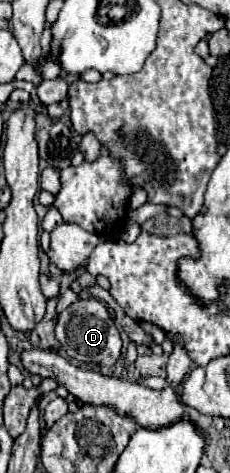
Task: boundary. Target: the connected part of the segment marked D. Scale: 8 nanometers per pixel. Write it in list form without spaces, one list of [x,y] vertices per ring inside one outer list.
[[[79,298],[69,308],[65,308],[61,312],[59,320],[57,320],[55,336],[61,342],[61,346],[65,348],[67,356],[71,356],[75,360],[81,360],[81,362],[113,366],[117,362],[117,358],[121,356],[119,330],[115,328],[115,322],[109,316],[109,312],[103,306],[103,302],[99,302],[95,298],[89,298],[89,300]]]

